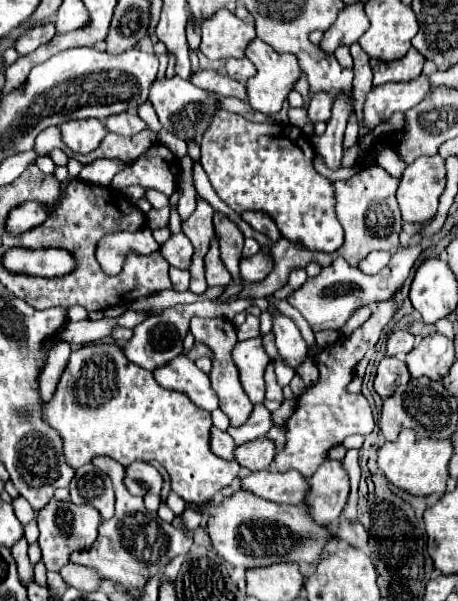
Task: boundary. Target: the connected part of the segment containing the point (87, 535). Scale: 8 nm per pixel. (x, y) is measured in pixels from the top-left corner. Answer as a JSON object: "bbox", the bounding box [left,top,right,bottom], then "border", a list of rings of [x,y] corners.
{"bbox":[37,499,103,571],"border":[[[51,499],[39,513],[37,513],[37,523],[39,523],[39,547],[43,551],[43,563],[49,571],[59,571],[63,565],[69,563],[69,555],[73,551],[83,551],[89,549],[95,539],[97,539],[97,529],[103,523],[99,517],[99,511],[91,505],[75,505],[73,501],[57,501]]]}

